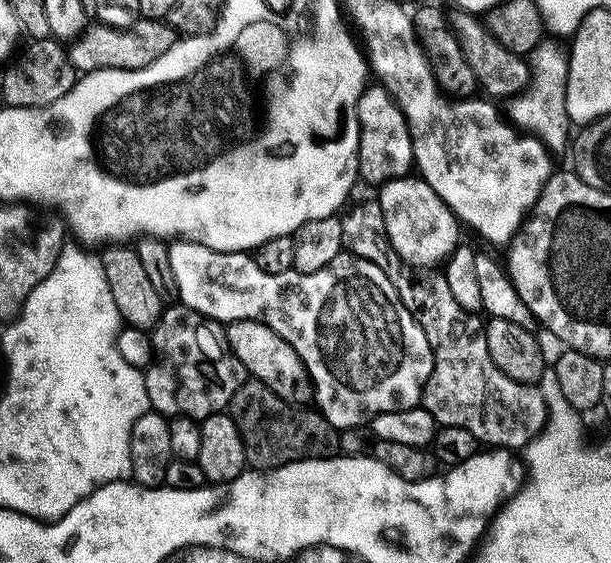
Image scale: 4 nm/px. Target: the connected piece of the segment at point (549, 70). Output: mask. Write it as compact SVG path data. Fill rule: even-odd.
M544 42L529 56L529 64L532 68L532 83L527 93L516 95L510 101L510 121L516 127L542 139L551 153L564 153L573 128L565 108L565 84L568 76L566 55L561 50L559 53L558 48L550 42Z

